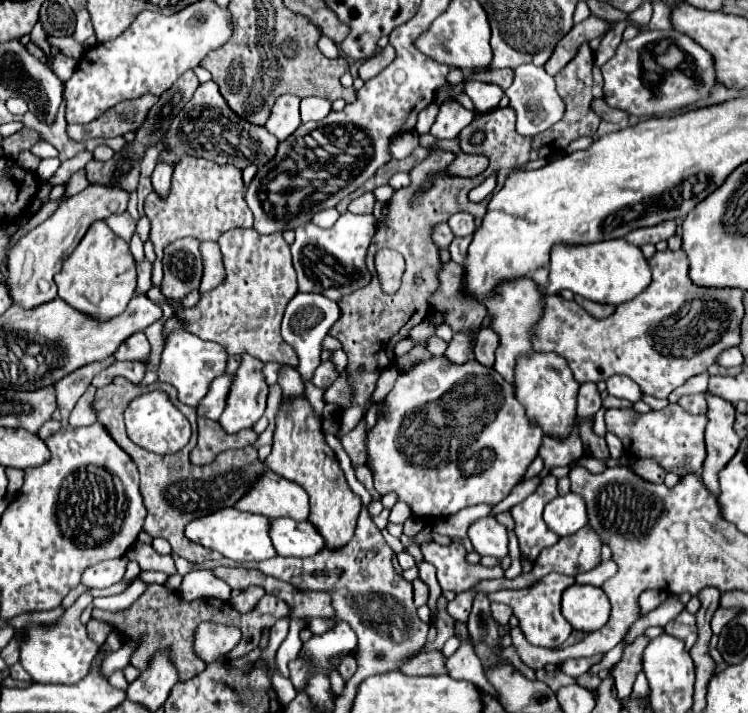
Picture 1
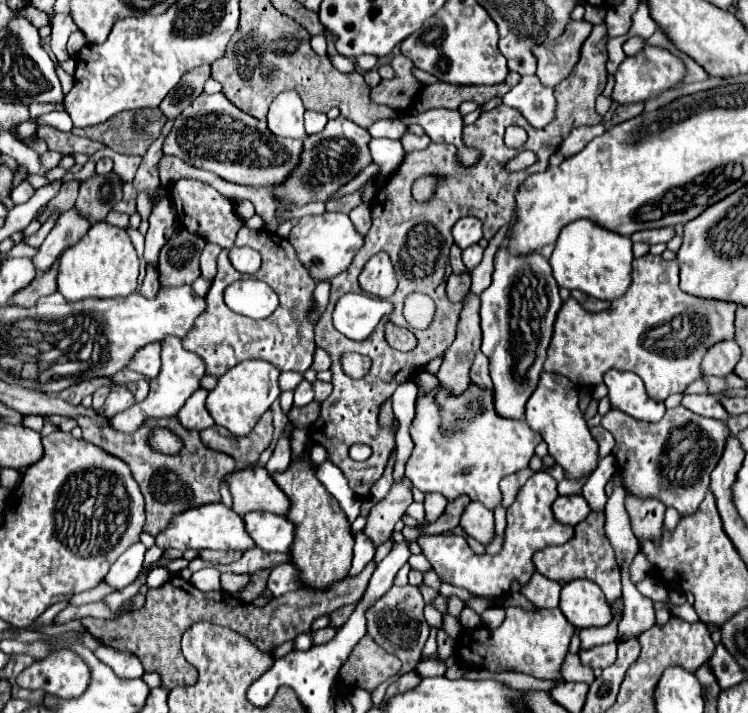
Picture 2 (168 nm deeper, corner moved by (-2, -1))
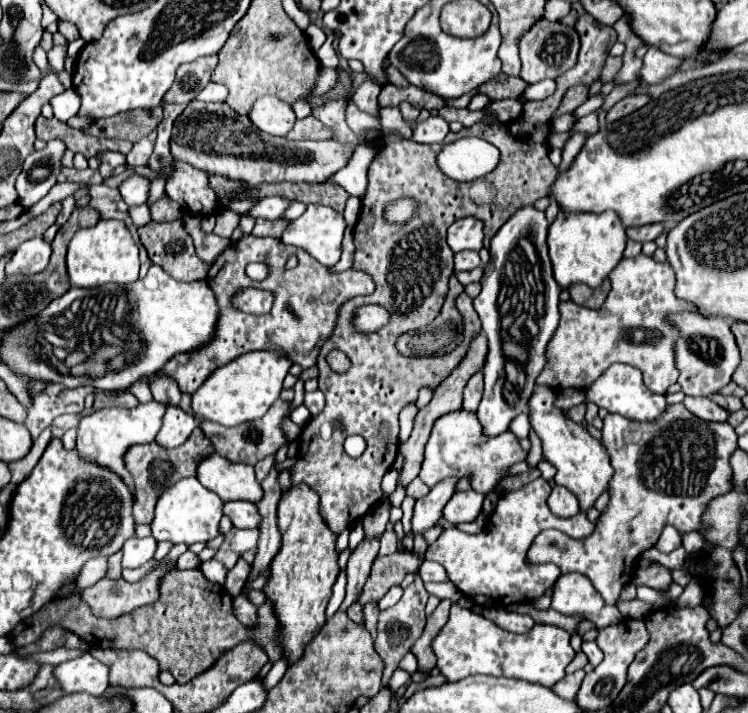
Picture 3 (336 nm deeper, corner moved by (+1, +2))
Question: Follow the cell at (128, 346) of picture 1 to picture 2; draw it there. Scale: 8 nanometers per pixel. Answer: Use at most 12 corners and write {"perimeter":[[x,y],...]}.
{"perimeter":[[161,344],[141,348],[129,368],[155,378],[161,370]]}

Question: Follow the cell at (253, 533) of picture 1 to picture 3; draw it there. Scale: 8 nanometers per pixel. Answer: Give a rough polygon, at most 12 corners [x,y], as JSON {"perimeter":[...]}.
{"perimeter":[[196,477],[156,503],[152,537],[206,543],[220,535],[224,503]]}

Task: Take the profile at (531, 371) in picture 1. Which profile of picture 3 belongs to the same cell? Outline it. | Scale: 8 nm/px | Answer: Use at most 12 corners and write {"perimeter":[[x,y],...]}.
{"perimeter":[[538,385],[528,401],[554,481],[580,509],[608,489],[614,469],[598,439]]}

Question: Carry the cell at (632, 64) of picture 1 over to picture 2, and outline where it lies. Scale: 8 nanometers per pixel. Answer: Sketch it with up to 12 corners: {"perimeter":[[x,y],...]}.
{"perimeter":[[645,46],[615,74],[615,102],[645,102],[677,86],[685,68]]}

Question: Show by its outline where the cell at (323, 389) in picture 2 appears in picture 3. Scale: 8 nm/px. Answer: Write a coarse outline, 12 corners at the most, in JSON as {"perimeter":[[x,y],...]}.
{"perimeter":[[320,389],[304,395],[304,405],[312,415],[324,409]]}

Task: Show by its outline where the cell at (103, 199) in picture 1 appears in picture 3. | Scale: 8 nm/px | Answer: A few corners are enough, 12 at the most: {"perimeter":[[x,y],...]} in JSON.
{"perimeter":[[66,197],[62,201],[56,225],[62,225],[68,221],[74,211],[74,199]]}

